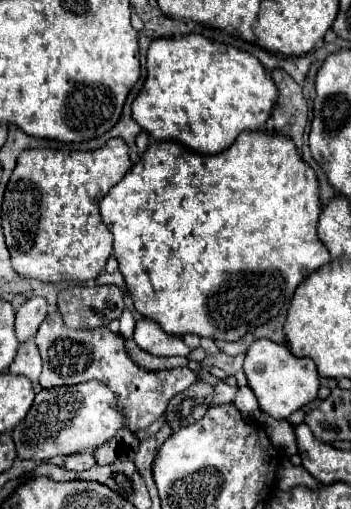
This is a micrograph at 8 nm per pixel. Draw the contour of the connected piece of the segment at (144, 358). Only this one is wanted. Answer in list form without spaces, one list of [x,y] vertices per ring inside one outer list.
[[[134,339],[126,341],[126,351],[132,357],[132,361],[138,367],[146,369],[146,371],[160,371],[160,369],[172,369],[172,367],[188,367],[188,359],[186,357],[170,357],[170,359],[166,359],[166,357],[154,357],[154,355],[142,351],[134,343]]]

